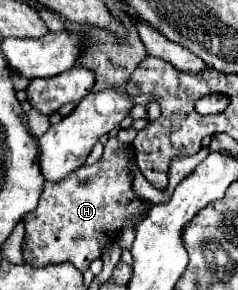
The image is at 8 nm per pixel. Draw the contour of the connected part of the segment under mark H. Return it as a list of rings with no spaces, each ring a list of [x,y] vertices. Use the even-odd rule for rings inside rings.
[[[109,138],[97,164],[77,168],[71,172],[71,176],[67,176],[67,180],[59,180],[59,184],[45,182],[45,190],[37,208],[23,218],[23,256],[27,262],[35,266],[69,262],[79,272],[85,272],[95,258],[101,258],[103,248],[117,240],[119,232],[131,218],[137,222],[145,218],[145,212],[151,208],[151,204],[139,200],[133,192],[133,152],[135,150],[129,144],[123,144],[117,138]]]

